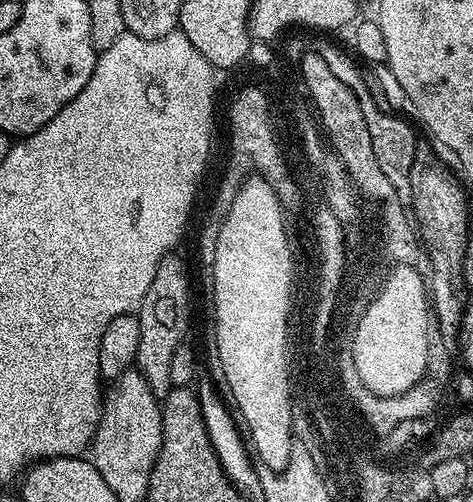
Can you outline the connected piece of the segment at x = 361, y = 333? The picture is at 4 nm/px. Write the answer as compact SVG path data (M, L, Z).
M396 265L383 276L388 287L384 295L374 295L368 308L357 323L352 337L352 355L357 375L373 395L398 395L406 393L428 370L428 291L424 288L426 279L419 275L412 265Z

